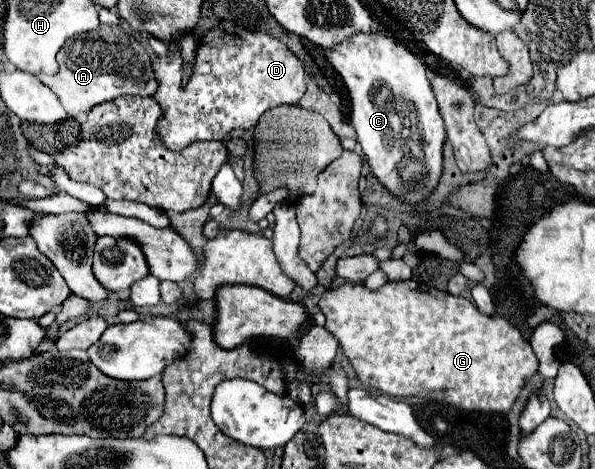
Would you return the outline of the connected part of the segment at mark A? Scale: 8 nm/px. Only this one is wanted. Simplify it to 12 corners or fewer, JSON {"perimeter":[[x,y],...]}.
{"perimeter":[[120,26],[70,38],[42,82],[70,116],[154,96],[152,58]]}

